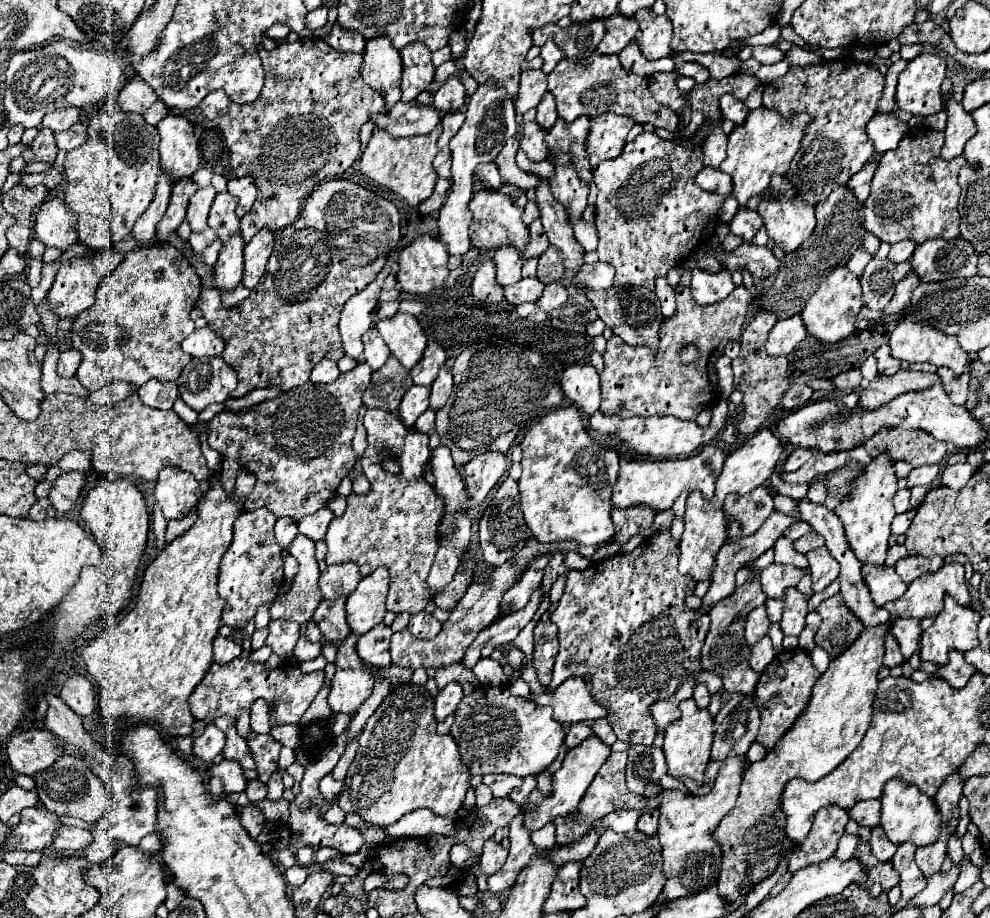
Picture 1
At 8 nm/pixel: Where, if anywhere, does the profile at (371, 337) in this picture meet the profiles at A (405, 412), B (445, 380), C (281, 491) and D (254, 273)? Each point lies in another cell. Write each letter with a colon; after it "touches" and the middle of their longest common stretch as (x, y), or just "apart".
A: apart
B: apart
C: touches (367, 364)
D: apart

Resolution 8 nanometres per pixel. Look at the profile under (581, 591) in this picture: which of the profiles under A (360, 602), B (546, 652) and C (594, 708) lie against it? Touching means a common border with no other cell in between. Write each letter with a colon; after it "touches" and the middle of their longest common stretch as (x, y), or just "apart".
A: apart
B: touches (558, 650)
C: touches (587, 686)

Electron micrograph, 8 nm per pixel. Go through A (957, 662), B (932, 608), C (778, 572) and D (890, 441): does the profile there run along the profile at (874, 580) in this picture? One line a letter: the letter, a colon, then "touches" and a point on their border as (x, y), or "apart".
A: apart
B: touches (902, 594)
C: apart
D: apart

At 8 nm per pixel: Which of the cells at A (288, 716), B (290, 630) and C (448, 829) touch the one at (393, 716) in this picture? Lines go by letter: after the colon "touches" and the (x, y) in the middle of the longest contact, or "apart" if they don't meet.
A: apart
B: apart
C: touches (420, 808)

